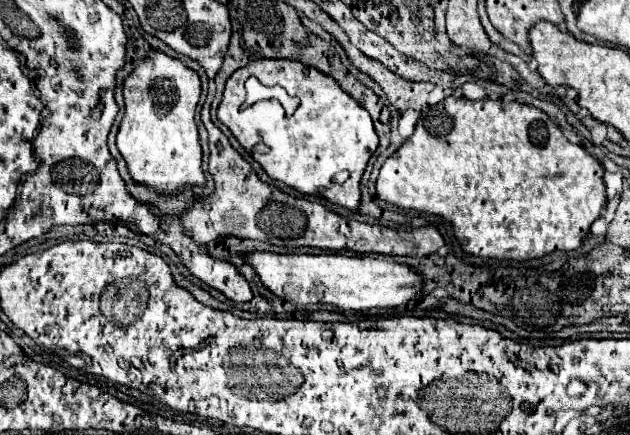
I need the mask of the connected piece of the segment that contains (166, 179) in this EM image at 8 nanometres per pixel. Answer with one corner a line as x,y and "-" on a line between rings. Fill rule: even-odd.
152,48
148,58
136,62
136,68
124,80
122,92
124,92
124,102
126,102
126,114
116,136
116,146
120,154
124,156
132,178
160,192
176,192
184,184
204,184
202,152
200,152
200,142
198,142
198,128
194,124
194,110
200,98
198,74
190,70
182,60
172,58

